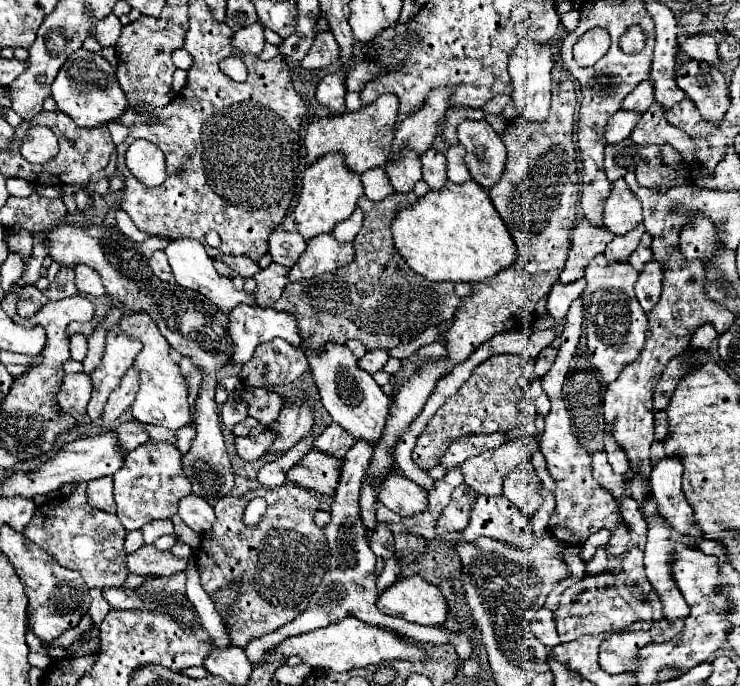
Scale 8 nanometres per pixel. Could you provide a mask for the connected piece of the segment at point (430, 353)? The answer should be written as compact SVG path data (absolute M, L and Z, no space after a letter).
M433 342L433 344L427 344L421 350L417 350L417 356L425 356L425 358L431 358L431 360L441 360L441 358L447 356L447 348L445 348L443 342Z

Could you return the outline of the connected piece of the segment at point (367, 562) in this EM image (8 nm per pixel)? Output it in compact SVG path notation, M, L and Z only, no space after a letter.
M357 440L353 444L353 448L347 452L345 460L343 460L343 470L341 470L341 478L337 484L337 490L333 494L333 504L331 504L331 522L323 528L325 540L327 540L327 548L329 548L329 570L325 572L321 584L317 586L317 590L313 592L309 606L305 608L305 612L301 612L301 616L297 616L297 620L291 620L289 624L281 626L277 632L259 636L255 640L251 640L245 646L245 654L251 660L251 664L255 666L257 660L261 658L261 654L273 646L277 646L281 640L285 640L287 636L293 634L305 634L311 632L315 628L323 628L329 626L345 616L355 616L363 622L369 624L379 624L379 626L387 626L393 628L397 632L401 632L401 636L419 640L419 642L431 642L431 644L453 644L455 652L459 654L459 658L469 658L471 654L471 640L465 632L449 632L445 628L437 628L437 626L419 626L401 618L393 618L393 616L385 616L383 612L379 612L377 608L377 576L375 576L375 554L369 548L369 532L365 532L365 524L361 524L361 510L359 510L359 490L365 478L365 470L369 466L369 460L373 456L373 446L367 444L365 440Z

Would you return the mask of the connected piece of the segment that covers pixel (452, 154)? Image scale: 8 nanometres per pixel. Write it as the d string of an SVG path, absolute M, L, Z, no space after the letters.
M457 144L457 146L451 146L447 150L447 178L455 184L463 184L467 180L471 180L471 174L463 162L463 146Z

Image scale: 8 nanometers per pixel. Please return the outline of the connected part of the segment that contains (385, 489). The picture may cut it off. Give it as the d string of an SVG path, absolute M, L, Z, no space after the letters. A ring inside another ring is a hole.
M391 468L379 482L373 480L373 488L377 488L377 500L399 516L413 516L425 510L427 490L413 484L395 468Z

